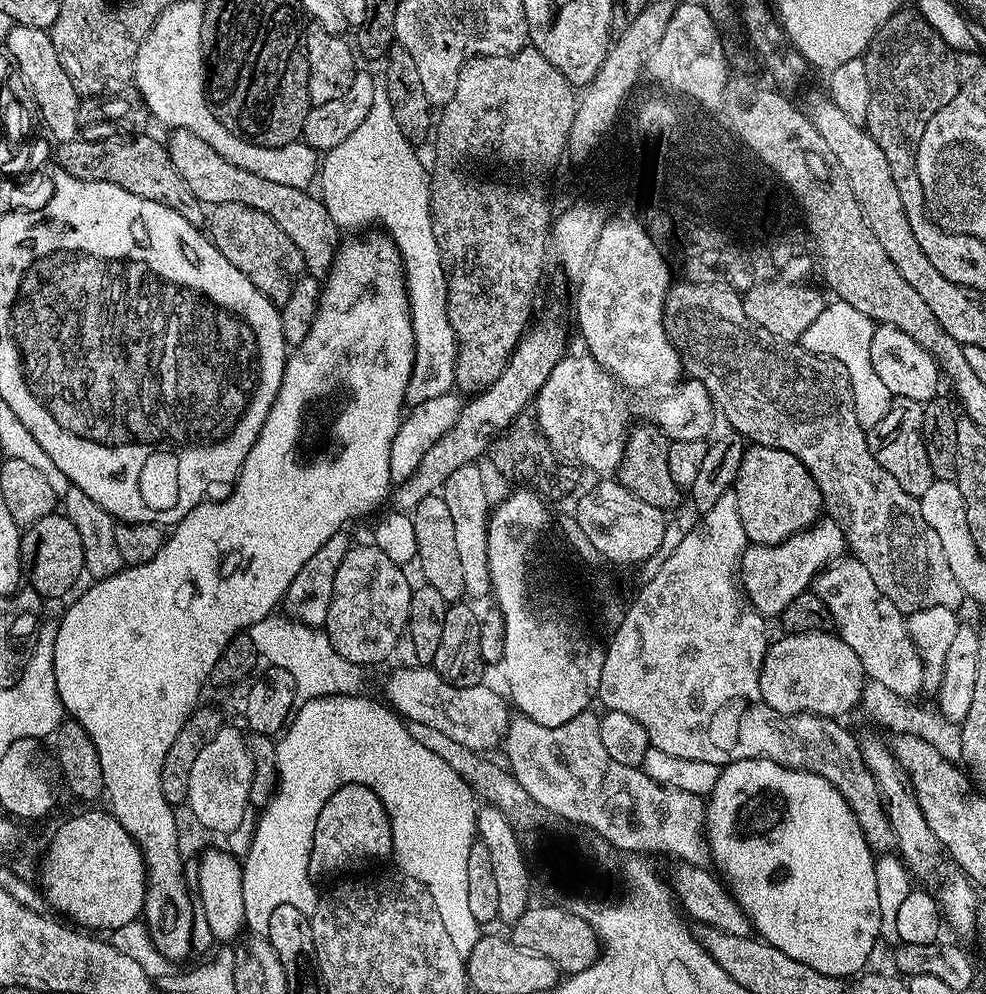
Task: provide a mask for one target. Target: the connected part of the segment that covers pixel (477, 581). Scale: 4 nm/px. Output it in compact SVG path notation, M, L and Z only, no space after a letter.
M479 463L458 466L450 478L446 478L442 495L454 521L454 531L458 541L458 555L462 561L462 570L466 586L465 593L471 596L488 596L492 590L490 562L488 561L488 488L484 485L484 476L480 473Z

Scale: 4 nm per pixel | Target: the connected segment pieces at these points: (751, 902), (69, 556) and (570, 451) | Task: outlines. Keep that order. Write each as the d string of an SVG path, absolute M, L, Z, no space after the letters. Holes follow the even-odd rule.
M767 758L739 760L733 764L725 764L720 769L718 782L714 782L714 790L709 792L706 797L704 830L710 860L714 868L716 864L715 871L726 881L732 895L736 897L736 901L740 903L742 910L751 920L753 929L767 944L772 944L778 950L782 950L782 954L790 954L790 958L794 958L794 962L802 962L806 966L810 966L810 970L818 970L818 974L852 978L865 971L864 963L872 956L876 936L878 940L878 913L876 911L878 882L876 881L874 850L866 842L864 831L858 826L856 816L850 810L846 798L842 798L842 794L838 794L835 786L826 782L826 778L813 772L805 772L802 768L787 768ZM783 868L785 876L781 880L768 880L775 872L780 872Z
M63 514L38 518L38 522L27 525L20 537L20 567L27 587L52 602L64 596L85 575L84 551L78 526Z
M565 355L564 360L554 366L550 378L546 378L546 386L542 386L534 401L534 419L561 460L584 470L604 472L600 474L615 473L624 457L630 431L625 393L616 377L606 371L599 360L591 355L572 355Z

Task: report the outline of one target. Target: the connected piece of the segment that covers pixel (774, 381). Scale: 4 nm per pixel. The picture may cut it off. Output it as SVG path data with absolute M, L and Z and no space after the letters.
M697 282L683 283L677 283L669 291L668 298L664 302L668 335L672 337L673 344L677 345L682 353L682 364L687 375L693 380L700 380L706 386L709 394L712 395L712 399L718 405L723 419L724 416L728 419L727 427L731 431L740 433L752 444L770 446L778 450L786 450L786 454L794 454L794 458L798 458L802 462L802 466L806 466L806 470L810 470L810 474L814 478L814 482L819 486L820 493L824 499L824 512L835 520L844 531L844 539L851 555L860 560L862 566L866 566L866 570L870 570L870 578L874 578L874 583L877 584L878 590L882 590L882 594L886 598L890 598L890 602L894 602L894 606L898 606L900 612L911 614L918 610L930 610L930 606L946 606L953 610L959 609L959 604L965 603L966 600L964 591L962 586L958 586L958 581L956 581L953 572L950 570L950 562L946 562L946 550L942 550L942 542L938 542L938 534L934 534L934 530L930 530L930 522L926 522L926 518L922 518L919 499L906 494L906 490L902 490L902 486L898 486L897 480L894 479L894 474L886 474L886 470L882 470L882 466L876 461L872 451L868 449L866 429L858 422L858 418L854 414L854 390L850 386L846 366L842 366L842 362L838 362L829 356L817 356L815 352L796 342L772 342L769 348L764 344L760 344L760 339L765 339L766 333L764 329L753 324L752 319L744 309L741 293L732 288L731 285L719 282L707 284Z

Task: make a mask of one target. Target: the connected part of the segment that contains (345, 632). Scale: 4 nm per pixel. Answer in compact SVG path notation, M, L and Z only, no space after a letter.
M375 543L360 544L349 547L338 566L338 574L334 574L334 594L330 598L330 610L326 614L323 631L327 632L334 650L342 654L350 662L361 666L380 664L391 657L394 646L398 646L398 638L408 627L410 614L410 598L412 597L413 581L408 581L408 576L403 567L395 564L392 559L376 547Z

